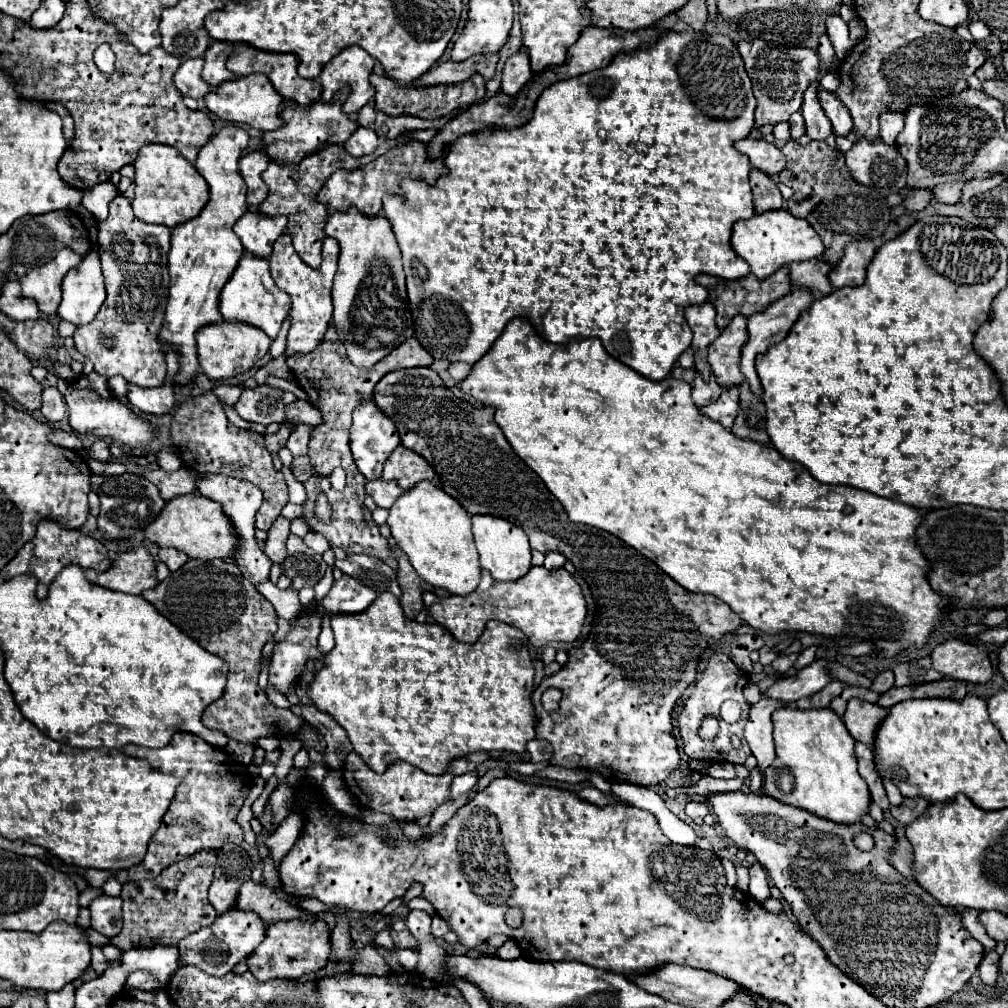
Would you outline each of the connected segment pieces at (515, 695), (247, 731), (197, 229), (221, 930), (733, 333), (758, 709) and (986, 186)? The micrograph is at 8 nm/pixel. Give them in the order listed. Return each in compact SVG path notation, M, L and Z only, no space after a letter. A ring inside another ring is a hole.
M381 592L375 598L375 602L371 602L371 606L359 614L331 616L331 630L335 634L335 648L323 658L323 668L315 674L313 682L307 686L307 694L319 710L331 714L335 718L335 722L345 728L345 732L353 744L353 750L375 772L383 772L387 768L387 764L391 764L399 758L399 760L413 764L415 768L421 768L427 774L441 774L443 768L447 768L449 762L461 754L469 754L469 752L477 752L477 750L509 750L509 752L523 754L527 740L535 738L535 718L533 718L533 706L531 706L535 670L533 670L531 656L527 650L527 644L529 644L527 636L519 628L509 626L499 620L491 620L491 622L487 622L481 638L475 644L463 644L463 642L455 640L451 636L451 632L447 632L441 624L419 624L415 620L409 620L403 614L399 600L395 596L391 596L391 592Z
M193 558L141 596L207 652L221 656L227 662L229 674L225 692L203 712L203 724L207 728L225 732L227 738L237 742L251 744L257 744L263 736L287 738L303 728L305 722L301 716L273 706L257 684L261 650L277 630L277 614L271 602L255 590L255 584L251 584L233 562Z
M225 126L221 128L201 150L195 160L195 168L209 184L209 202L201 210L199 216L177 224L171 232L171 250L169 250L169 304L165 310L165 322L159 332L159 338L165 342L169 340L175 348L181 344L181 368L175 376L175 382L185 384L187 380L195 378L199 372L197 364L197 344L195 332L205 326L221 320L217 310L219 292L225 282L231 278L237 262L243 256L243 244L233 232L233 224L247 212L245 192L247 186L239 176L239 158L241 152L247 148L249 134L239 126Z
M231 908L227 914L219 914L217 920L183 938L179 942L179 952L181 952L181 964L183 966L197 966L199 970L211 974L211 976L225 976L227 972L231 972L231 968L247 958L265 938L265 924L261 922L261 918L255 912L243 912L237 908Z
M735 316L729 326L721 332L719 338L711 342L707 360L711 364L713 374L717 376L717 384L723 388L733 388L741 384L739 372L739 352L747 340L747 318Z
M763 696L757 704L751 706L749 712L749 724L745 724L745 740L757 758L757 766L765 770L775 760L775 748L773 748L773 726L771 726L771 714L777 708L785 708L787 704L781 700L769 700L769 696Z
M991 176L991 178L985 178L985 180L967 182L967 184L963 186L963 194L961 194L961 198L959 198L957 204L965 204L965 202L971 200L975 194L983 194L983 192L999 186L999 184L1003 182L1003 178L1005 178L1005 176Z

